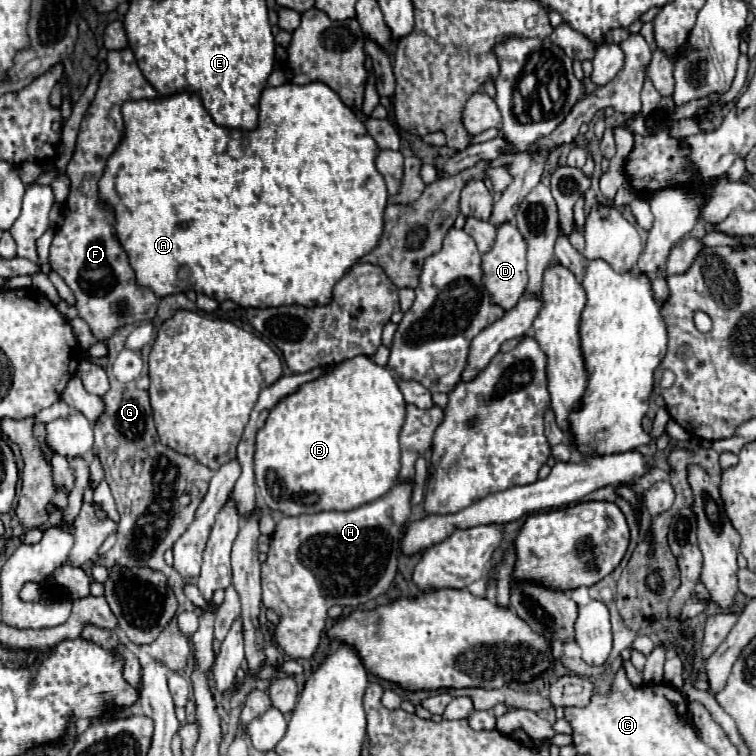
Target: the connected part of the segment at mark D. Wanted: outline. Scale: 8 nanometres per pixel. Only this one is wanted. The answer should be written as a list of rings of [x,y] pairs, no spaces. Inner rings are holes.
[[[504,222],[496,228],[496,242],[494,248],[482,256],[482,272],[484,272],[484,284],[492,296],[492,302],[502,306],[504,310],[510,310],[516,306],[518,298],[524,294],[528,284],[528,272],[526,272],[526,240],[522,238],[520,230],[512,222]]]

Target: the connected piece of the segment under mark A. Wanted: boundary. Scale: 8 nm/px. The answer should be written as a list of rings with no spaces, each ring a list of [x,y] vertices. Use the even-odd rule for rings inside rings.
[[[310,82],[304,86],[282,84],[276,88],[266,86],[258,109],[258,128],[252,132],[236,132],[236,138],[240,140],[230,140],[232,132],[212,122],[198,94],[178,92],[174,96],[126,102],[122,106],[126,132],[116,152],[108,158],[106,170],[100,178],[100,198],[108,202],[116,212],[116,234],[122,248],[128,254],[130,266],[136,272],[138,284],[150,288],[158,298],[194,288],[194,292],[204,292],[216,302],[232,300],[242,308],[270,308],[270,306],[294,306],[294,304],[322,306],[326,302],[332,302],[332,288],[350,270],[350,266],[354,266],[358,258],[362,258],[362,254],[368,254],[370,250],[374,250],[374,246],[378,246],[378,234],[382,234],[382,214],[388,204],[388,192],[386,192],[386,182],[376,168],[376,158],[380,150],[374,138],[368,134],[364,122],[360,122],[356,114],[324,82]]]

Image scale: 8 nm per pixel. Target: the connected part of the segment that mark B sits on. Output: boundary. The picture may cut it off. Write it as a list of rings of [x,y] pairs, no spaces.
[[[368,356],[328,366],[324,376],[302,384],[298,392],[284,398],[256,434],[254,462],[262,500],[270,510],[286,516],[302,516],[324,510],[348,512],[388,494],[400,472],[398,434],[404,426],[404,416],[406,402],[388,368],[374,364]]]

